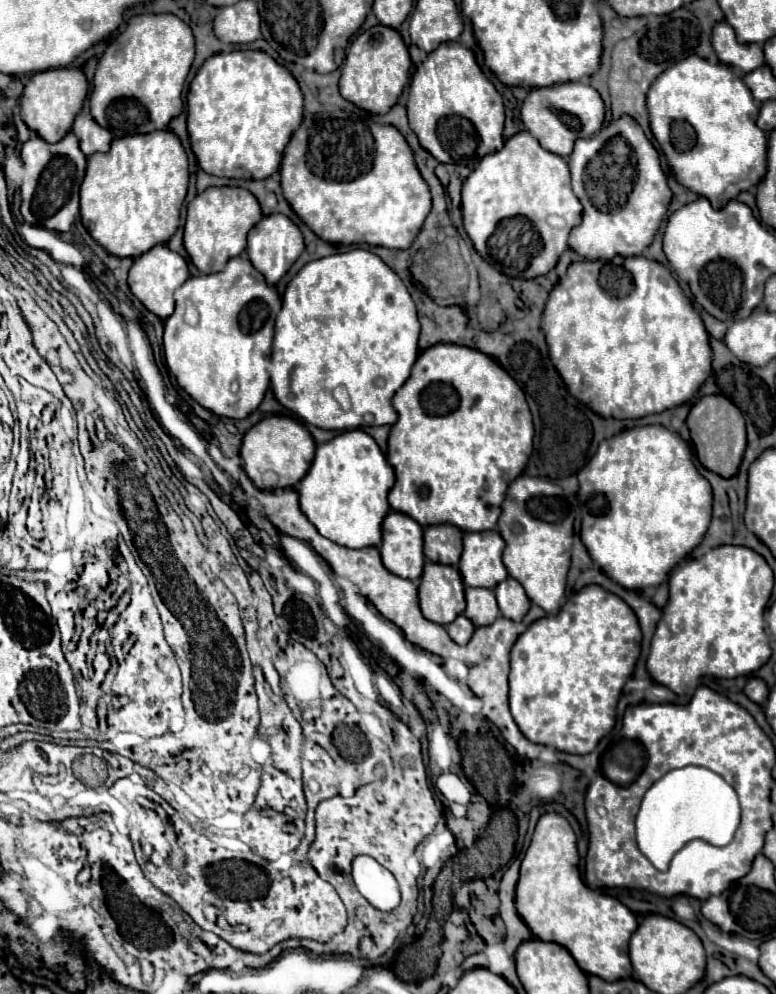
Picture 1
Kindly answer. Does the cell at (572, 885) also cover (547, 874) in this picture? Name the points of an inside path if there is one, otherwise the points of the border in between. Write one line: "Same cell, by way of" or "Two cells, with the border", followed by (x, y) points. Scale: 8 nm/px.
Same cell, by way of (561, 870)

